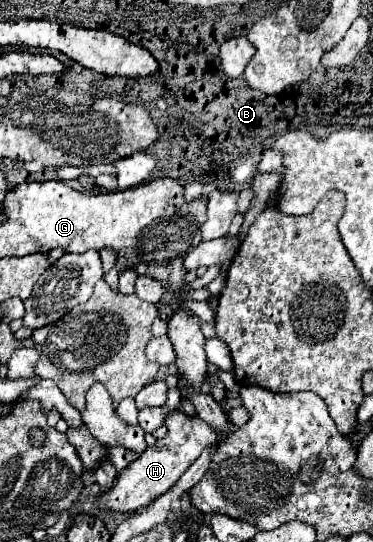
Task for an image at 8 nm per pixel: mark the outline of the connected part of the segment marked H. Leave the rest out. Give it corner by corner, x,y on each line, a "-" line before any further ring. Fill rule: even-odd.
181,408
165,416
165,426
167,426
165,438
157,440
135,462
131,462
125,470
119,472
115,486
99,498
101,508
117,512
137,512
139,508
151,504
157,496
167,492
207,446
215,446
221,440
221,434
215,428
211,428
199,416
187,416

